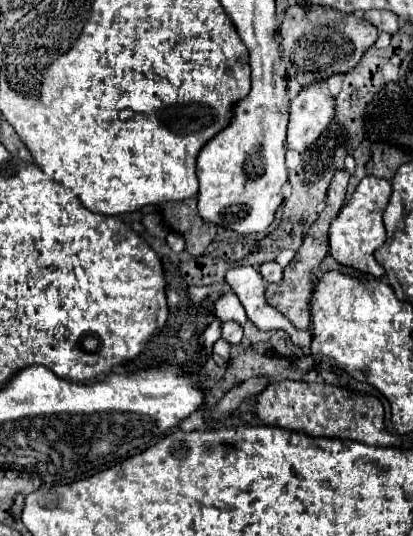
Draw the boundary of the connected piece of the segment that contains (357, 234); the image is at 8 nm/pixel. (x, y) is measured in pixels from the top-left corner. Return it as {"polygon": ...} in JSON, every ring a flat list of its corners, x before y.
{"polygon":[[366,176,358,184,352,198,342,206,340,214,334,218,334,222,330,226,330,256,338,264,350,266,350,268,354,268,362,274,374,276,374,278,384,276,384,268,376,262,374,250,380,248,386,240,386,230,382,224,382,212,388,204,390,192,392,192,390,182,376,178,376,176]]}

